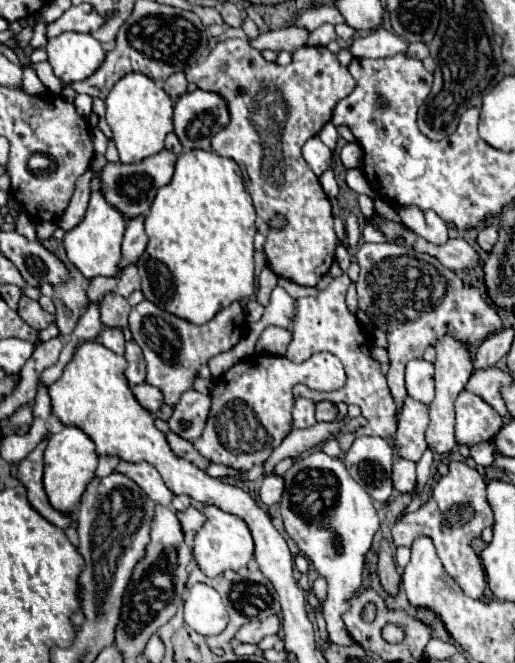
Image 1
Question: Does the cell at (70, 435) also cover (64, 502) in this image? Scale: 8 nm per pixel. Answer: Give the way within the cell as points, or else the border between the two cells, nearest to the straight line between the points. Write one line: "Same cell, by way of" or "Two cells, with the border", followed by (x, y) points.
Same cell, by way of (70, 478)

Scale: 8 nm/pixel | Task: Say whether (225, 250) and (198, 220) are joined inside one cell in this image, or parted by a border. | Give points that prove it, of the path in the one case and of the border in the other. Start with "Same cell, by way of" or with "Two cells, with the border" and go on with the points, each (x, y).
Same cell, by way of (222, 259), (200, 231)

